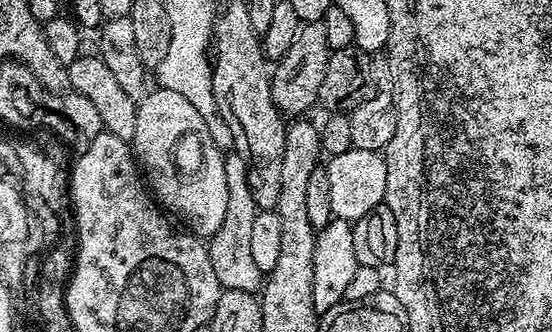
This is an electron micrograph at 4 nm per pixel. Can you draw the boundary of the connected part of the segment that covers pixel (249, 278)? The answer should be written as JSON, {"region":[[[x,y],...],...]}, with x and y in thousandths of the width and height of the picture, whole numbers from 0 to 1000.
{"region":[[[420,452],[406,473],[406,509],[409,512],[409,657],[402,657],[402,681],[395,681],[395,693],[375,726],[380,801],[388,801],[388,825],[395,825],[400,870],[415,867],[464,886],[473,877],[482,825],[467,813],[453,744],[457,684],[467,630],[460,608],[460,584],[453,584],[449,485],[433,455]]]}

